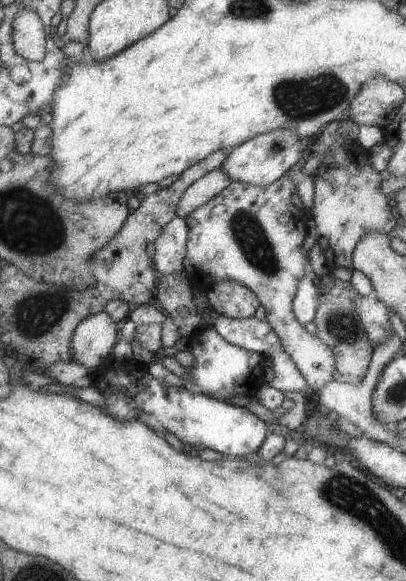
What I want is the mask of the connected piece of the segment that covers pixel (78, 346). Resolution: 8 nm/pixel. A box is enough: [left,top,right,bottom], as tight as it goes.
[72,310,119,369]

